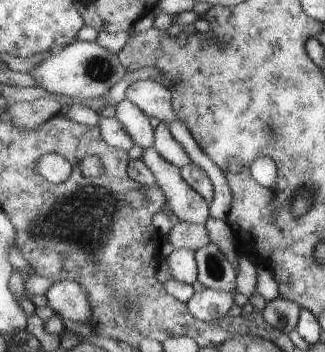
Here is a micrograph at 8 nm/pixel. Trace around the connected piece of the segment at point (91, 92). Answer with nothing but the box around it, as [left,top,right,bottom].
[30,41,127,101]

